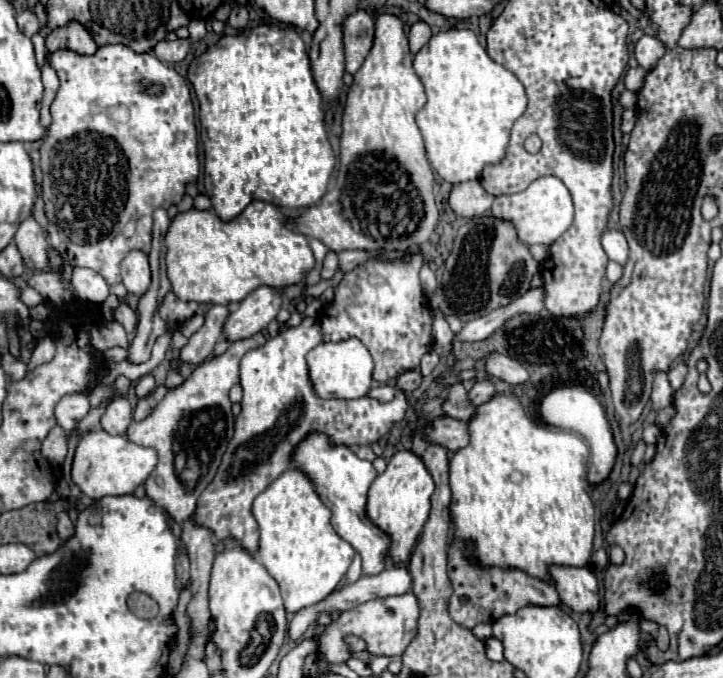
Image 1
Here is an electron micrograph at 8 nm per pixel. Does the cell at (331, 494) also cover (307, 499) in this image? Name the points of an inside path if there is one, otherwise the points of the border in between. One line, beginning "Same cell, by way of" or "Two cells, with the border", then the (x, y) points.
Two cells, with the border (295, 467), (305, 471), (313, 480), (319, 497), (331, 510), (331, 523), (337, 535), (340, 535), (346, 542), (349, 542), (355, 548), (356, 554)

